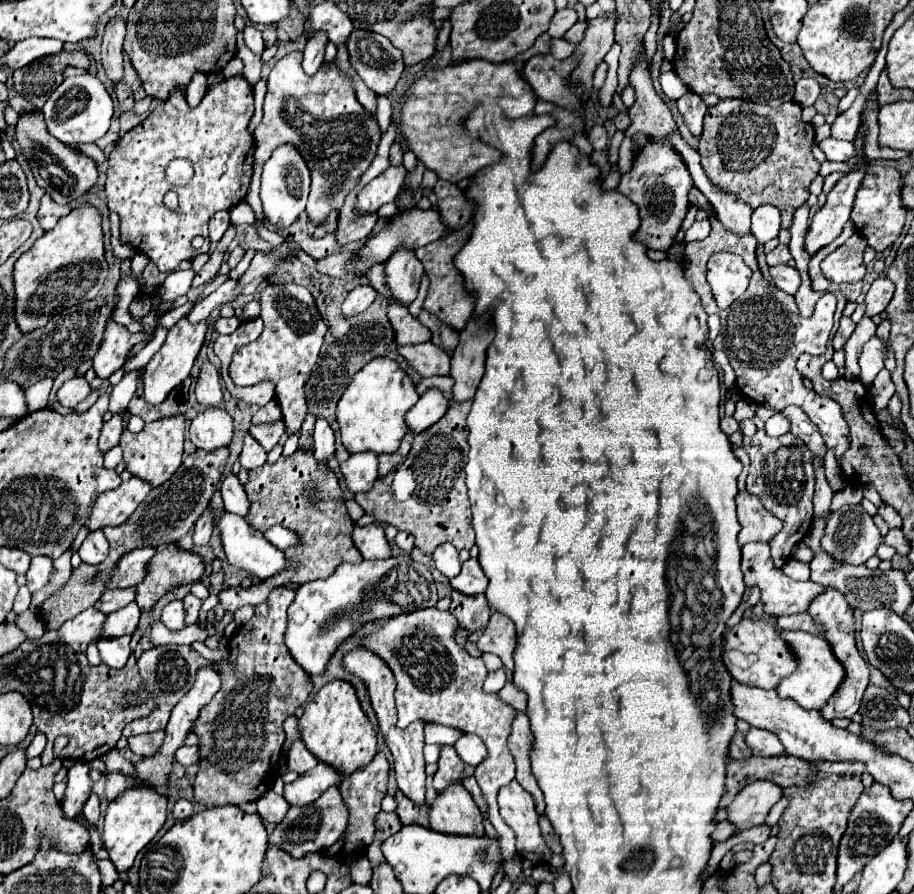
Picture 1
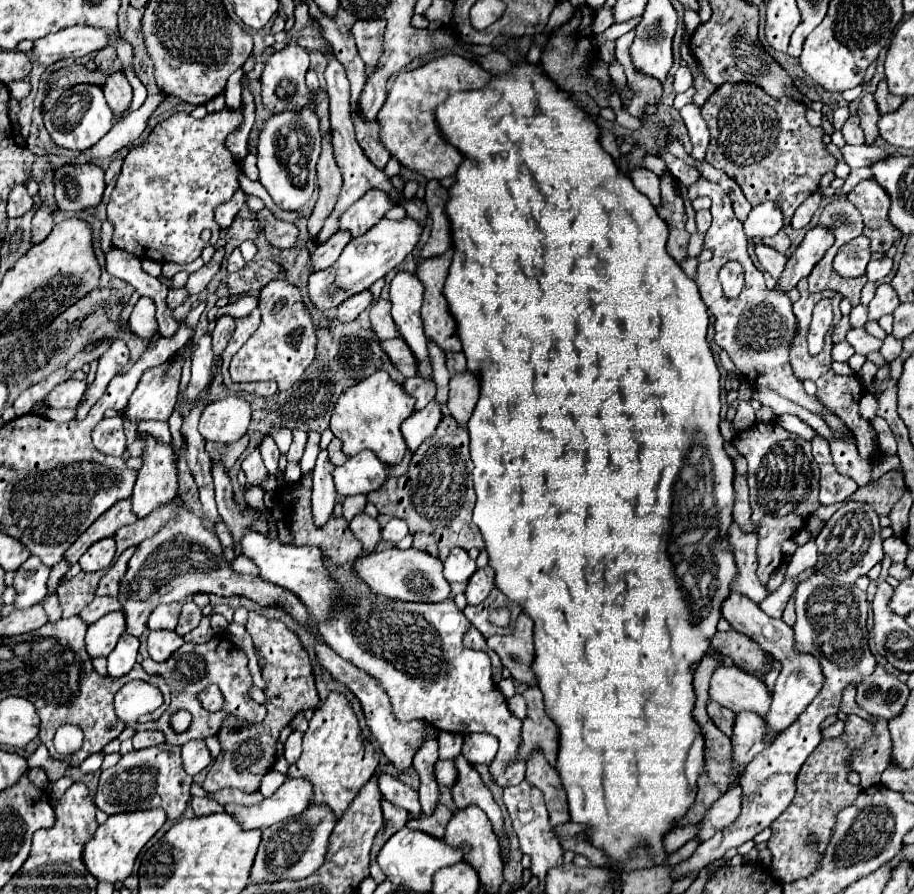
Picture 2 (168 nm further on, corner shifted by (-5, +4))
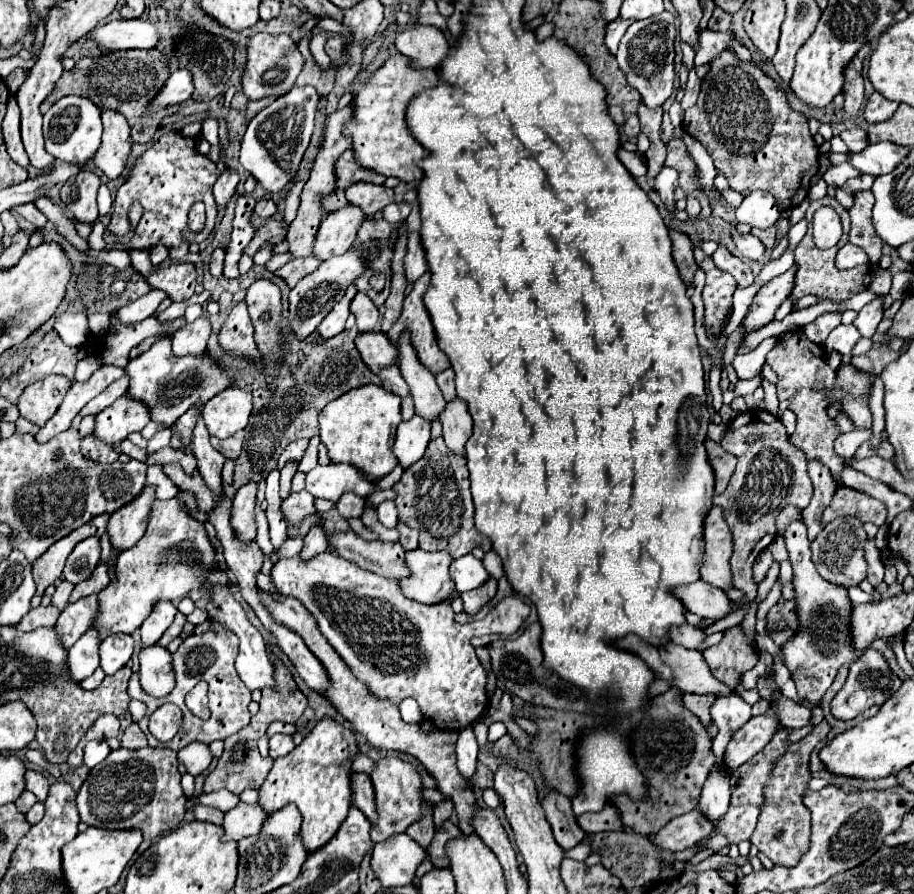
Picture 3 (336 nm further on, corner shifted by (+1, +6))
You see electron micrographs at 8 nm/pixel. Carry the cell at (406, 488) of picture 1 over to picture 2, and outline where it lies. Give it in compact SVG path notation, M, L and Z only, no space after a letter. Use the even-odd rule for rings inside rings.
M445 417L439 423L437 433L429 437L429 441L425 441L417 453L413 453L409 473L405 477L387 479L387 483L381 487L381 493L369 493L367 499L379 509L379 513L405 519L411 535L433 535L441 561L447 559L453 547L461 547L465 551L477 547L483 551L485 541L471 521L471 511L475 505L471 471L473 461L469 457L469 433L461 429L453 417Z

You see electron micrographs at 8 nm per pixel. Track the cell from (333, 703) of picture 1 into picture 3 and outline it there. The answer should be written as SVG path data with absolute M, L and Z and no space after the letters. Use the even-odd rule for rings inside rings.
M323 717L315 723L315 727L305 735L305 739L287 755L279 757L273 763L273 769L269 771L265 783L261 785L261 797L259 803L267 813L273 813L287 803L295 803L303 815L303 843L305 849L311 853L319 847L323 847L339 829L343 819L347 817L347 811L351 807L351 767L345 767L351 763L359 753L355 733L351 729L345 729L341 723L337 723L331 717Z

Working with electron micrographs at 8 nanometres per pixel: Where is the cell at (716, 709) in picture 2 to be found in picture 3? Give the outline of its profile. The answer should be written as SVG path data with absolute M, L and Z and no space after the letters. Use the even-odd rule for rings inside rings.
M695 693L683 695L685 707L691 709L691 711L701 719L703 725L711 725L711 715L709 715L709 711L711 711L711 703L713 703L713 701L715 701L713 695L695 695Z

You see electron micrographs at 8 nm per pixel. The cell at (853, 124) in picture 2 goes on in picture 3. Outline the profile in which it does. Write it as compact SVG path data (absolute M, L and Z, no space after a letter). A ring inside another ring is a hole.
M855 127L855 129L847 129L847 131L843 131L839 137L845 141L845 145L849 147L851 153L855 153L855 151L863 151L865 145L867 145L867 133L865 133L863 129L857 129L857 127Z

